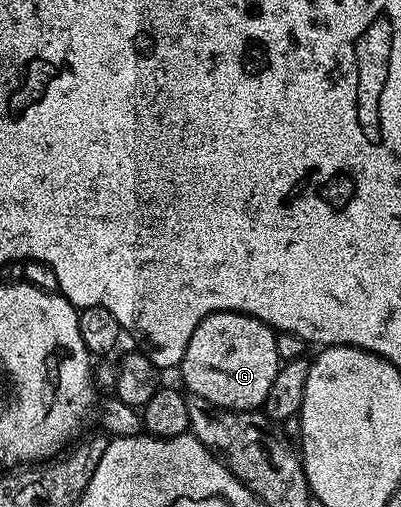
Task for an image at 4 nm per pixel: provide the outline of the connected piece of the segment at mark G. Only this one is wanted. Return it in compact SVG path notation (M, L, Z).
M220 312L208 314L189 336L189 348L181 363L182 385L194 397L226 410L253 410L262 407L281 359L275 343L276 331L249 314Z

